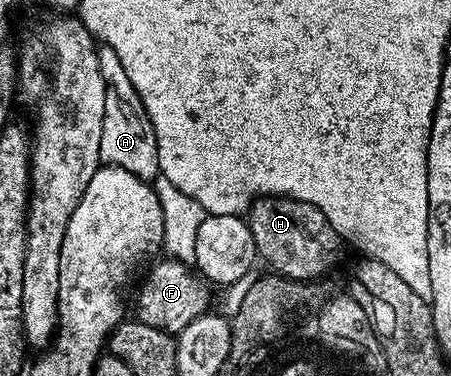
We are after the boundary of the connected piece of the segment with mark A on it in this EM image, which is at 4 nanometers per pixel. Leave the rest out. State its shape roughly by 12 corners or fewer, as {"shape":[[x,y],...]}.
{"shape":[[100,46],[107,83],[102,162],[159,175],[157,137],[117,53]]}

